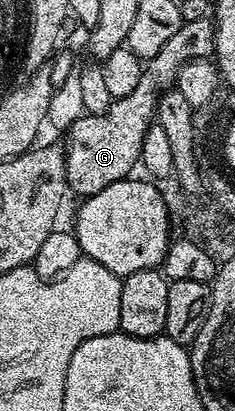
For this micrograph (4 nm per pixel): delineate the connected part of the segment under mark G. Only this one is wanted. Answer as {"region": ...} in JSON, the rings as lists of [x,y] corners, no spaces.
{"region":[[[208,19],[186,21],[162,46],[158,55],[147,58],[142,79],[138,79],[138,87],[134,87],[130,95],[115,98],[105,113],[81,115],[68,133],[68,145],[64,149],[67,188],[71,192],[73,189],[77,198],[83,199],[98,195],[98,191],[102,191],[102,187],[110,187],[110,183],[125,180],[131,174],[128,172],[140,161],[142,143],[157,116],[162,91],[175,86],[178,71],[186,62],[199,57],[211,58],[215,52],[216,30],[213,22]]]}

